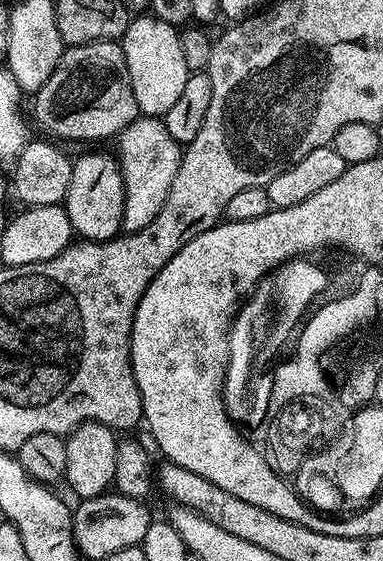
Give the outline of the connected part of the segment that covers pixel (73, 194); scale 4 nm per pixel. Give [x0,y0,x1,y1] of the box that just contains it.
[63,155,125,241]

